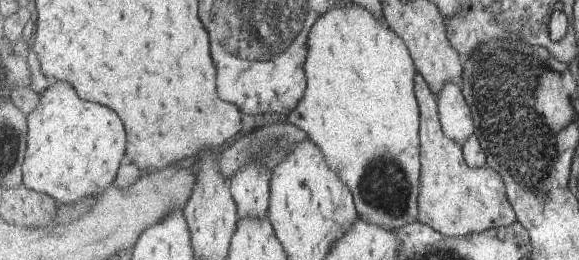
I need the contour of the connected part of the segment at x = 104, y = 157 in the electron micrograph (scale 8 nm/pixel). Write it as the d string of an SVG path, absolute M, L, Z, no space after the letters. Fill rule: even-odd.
M51 80L39 94L37 109L28 116L29 149L25 157L25 185L29 189L50 195L59 203L77 204L87 196L97 196L117 183L117 174L127 151L127 131L119 113L109 107L83 101L78 91L67 81Z

